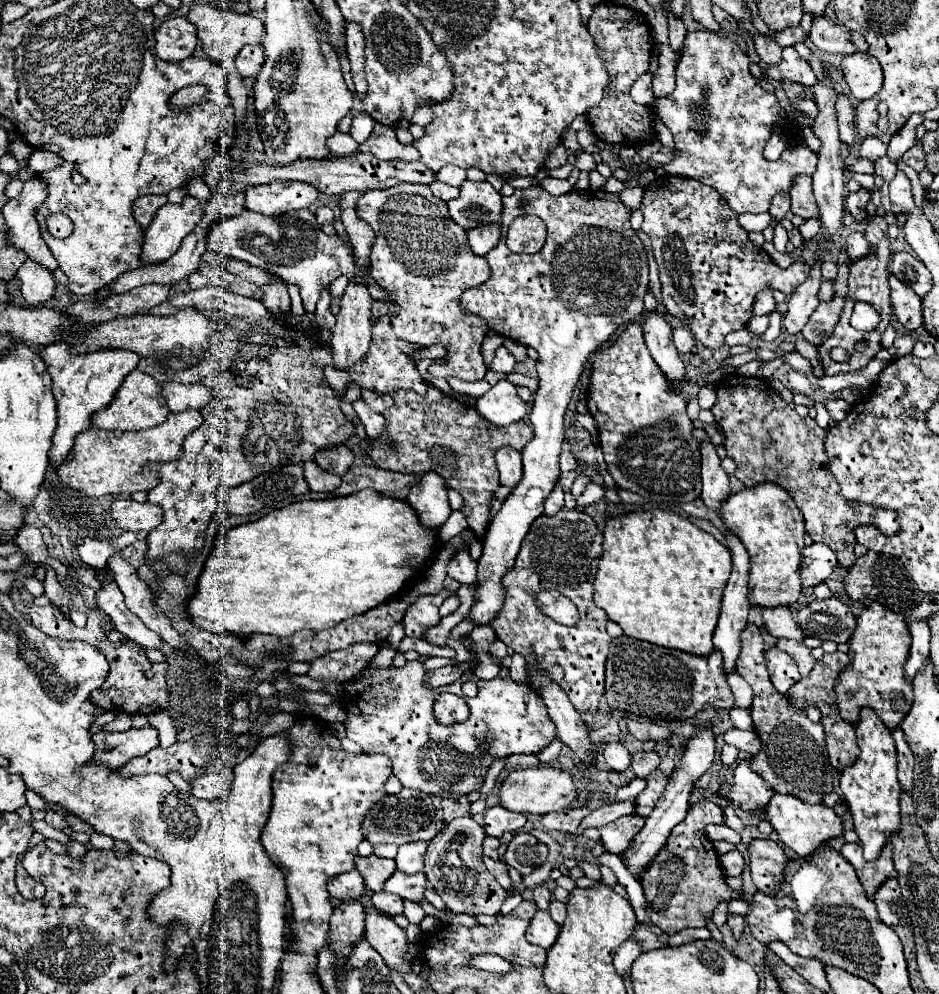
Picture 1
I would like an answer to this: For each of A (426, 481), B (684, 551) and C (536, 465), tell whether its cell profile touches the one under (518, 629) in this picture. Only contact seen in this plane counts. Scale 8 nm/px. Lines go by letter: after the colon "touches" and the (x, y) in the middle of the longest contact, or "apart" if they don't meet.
A: apart
B: touches (594, 579)
C: touches (510, 567)

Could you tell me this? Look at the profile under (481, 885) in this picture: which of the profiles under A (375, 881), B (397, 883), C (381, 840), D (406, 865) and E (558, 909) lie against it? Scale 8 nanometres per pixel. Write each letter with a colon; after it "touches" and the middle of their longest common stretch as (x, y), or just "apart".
A: apart
B: touches (425, 877)
C: touches (446, 825)
D: touches (424, 856)
E: apart

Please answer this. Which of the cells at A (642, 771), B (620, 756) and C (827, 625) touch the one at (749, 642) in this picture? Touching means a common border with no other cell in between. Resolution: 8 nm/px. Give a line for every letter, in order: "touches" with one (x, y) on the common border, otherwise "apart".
A: apart
B: apart
C: apart

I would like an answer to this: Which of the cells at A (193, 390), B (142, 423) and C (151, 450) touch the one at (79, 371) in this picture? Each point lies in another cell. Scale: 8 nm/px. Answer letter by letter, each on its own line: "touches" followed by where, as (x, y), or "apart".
A: apart
B: touches (112, 399)
C: touches (72, 447)

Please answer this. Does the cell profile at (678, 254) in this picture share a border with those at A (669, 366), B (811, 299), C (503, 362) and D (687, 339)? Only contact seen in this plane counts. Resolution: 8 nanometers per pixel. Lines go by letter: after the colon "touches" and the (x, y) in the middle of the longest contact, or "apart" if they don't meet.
A: touches (670, 317)
B: touches (801, 282)
C: apart
D: touches (689, 329)

